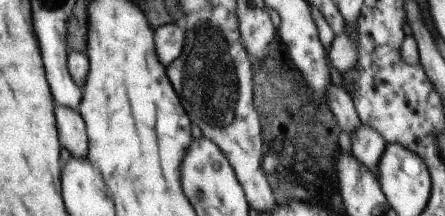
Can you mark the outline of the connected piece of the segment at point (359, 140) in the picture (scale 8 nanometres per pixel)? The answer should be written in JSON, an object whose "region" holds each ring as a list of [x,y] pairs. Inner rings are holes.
{"region":[[[362,123],[351,132],[351,152],[368,170],[377,176],[377,166],[387,142],[373,128]]]}

